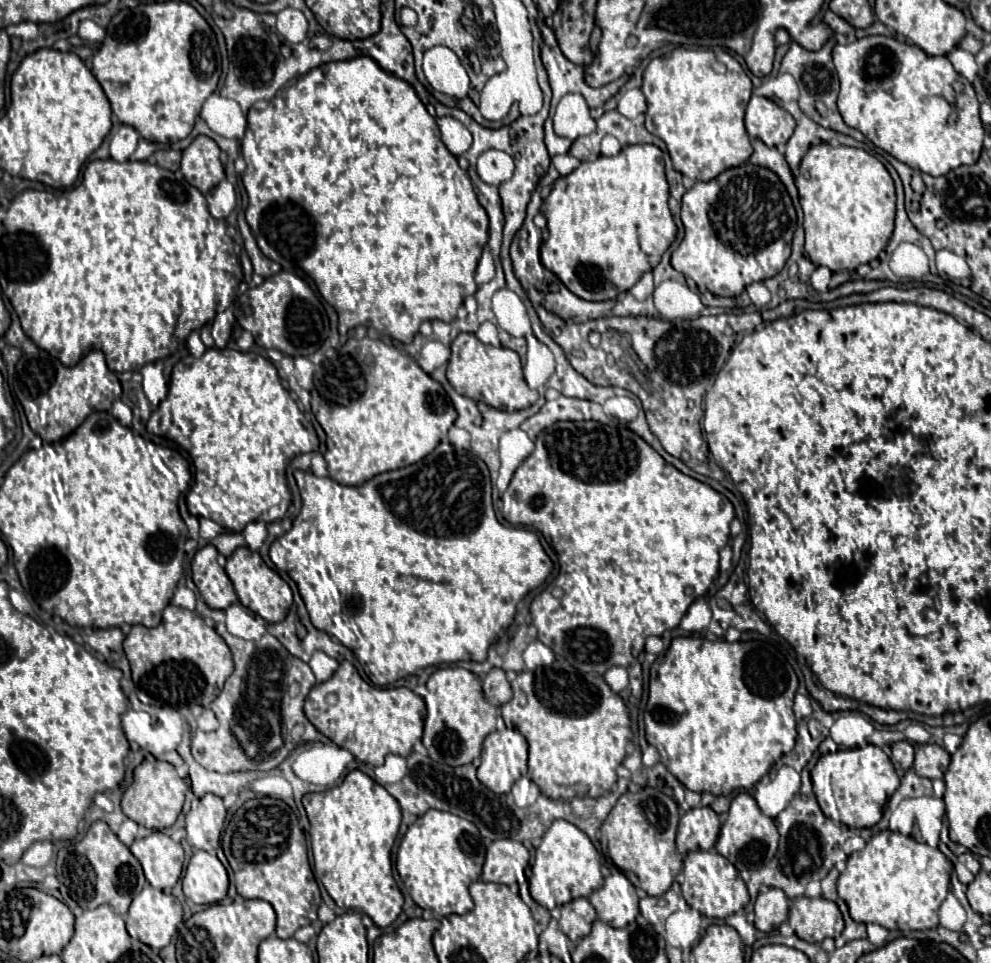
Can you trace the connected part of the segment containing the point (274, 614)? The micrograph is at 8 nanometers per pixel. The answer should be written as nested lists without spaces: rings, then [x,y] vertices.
[[[238,548],[234,554],[228,558],[226,564],[226,574],[234,584],[234,590],[240,598],[240,602],[250,608],[254,614],[262,616],[266,622],[282,622],[286,618],[286,612],[292,604],[292,590],[290,586],[278,576],[276,570],[266,566],[266,562],[260,558],[258,552],[250,548]]]

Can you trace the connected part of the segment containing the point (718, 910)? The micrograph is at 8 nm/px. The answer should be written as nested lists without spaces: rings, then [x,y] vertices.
[[[694,850],[684,856],[684,882],[682,882],[682,896],[684,900],[698,910],[700,914],[708,918],[726,918],[730,914],[736,914],[742,910],[748,902],[748,890],[744,880],[740,878],[740,872],[718,852],[706,852],[706,850]]]

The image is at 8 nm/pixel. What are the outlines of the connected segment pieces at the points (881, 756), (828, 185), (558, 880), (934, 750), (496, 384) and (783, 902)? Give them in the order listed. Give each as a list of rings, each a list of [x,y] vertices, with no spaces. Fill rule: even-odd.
[[[872,744],[866,748],[824,754],[812,770],[812,786],[822,812],[832,816],[830,804],[836,804],[836,818],[850,828],[872,828],[882,818],[884,806],[898,788],[898,782],[900,778],[890,758],[882,752],[882,748]]]
[[[812,146],[800,162],[800,178],[796,180],[800,192],[800,204],[804,210],[804,232],[806,232],[806,254],[816,266],[826,266],[832,272],[840,270],[856,270],[860,264],[868,264],[878,258],[878,254],[886,248],[892,232],[894,232],[894,216],[896,216],[896,192],[894,182],[886,170],[886,166],[860,148],[848,146]],[[808,172],[810,178],[802,174]]]
[[[554,820],[536,850],[536,860],[532,866],[530,894],[532,898],[552,910],[574,898],[588,898],[594,890],[604,884],[601,872],[601,856],[590,842],[590,838],[566,820]]]
[[[920,744],[920,746],[916,746],[914,772],[918,776],[930,778],[930,780],[942,778],[948,764],[950,764],[950,754],[942,746],[938,746],[938,744]]]
[[[464,332],[456,336],[456,340],[452,342],[452,356],[446,376],[458,394],[468,396],[474,402],[486,402],[488,406],[498,410],[516,412],[532,406],[538,400],[538,392],[530,390],[522,376],[522,364],[518,354],[510,348],[494,348],[482,344],[474,334]]]
[[[766,888],[758,894],[754,912],[756,912],[754,926],[760,932],[772,932],[788,918],[788,898],[778,888]]]

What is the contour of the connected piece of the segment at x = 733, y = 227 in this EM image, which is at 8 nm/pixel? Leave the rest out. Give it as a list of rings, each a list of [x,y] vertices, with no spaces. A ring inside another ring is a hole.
[[[746,162],[722,172],[720,184],[718,180],[696,182],[682,198],[682,222],[686,234],[680,246],[672,252],[674,270],[692,278],[696,284],[704,284],[714,296],[734,298],[740,296],[752,282],[772,278],[784,268],[786,260],[790,258],[790,244],[796,230],[796,210],[786,186],[774,172]]]

